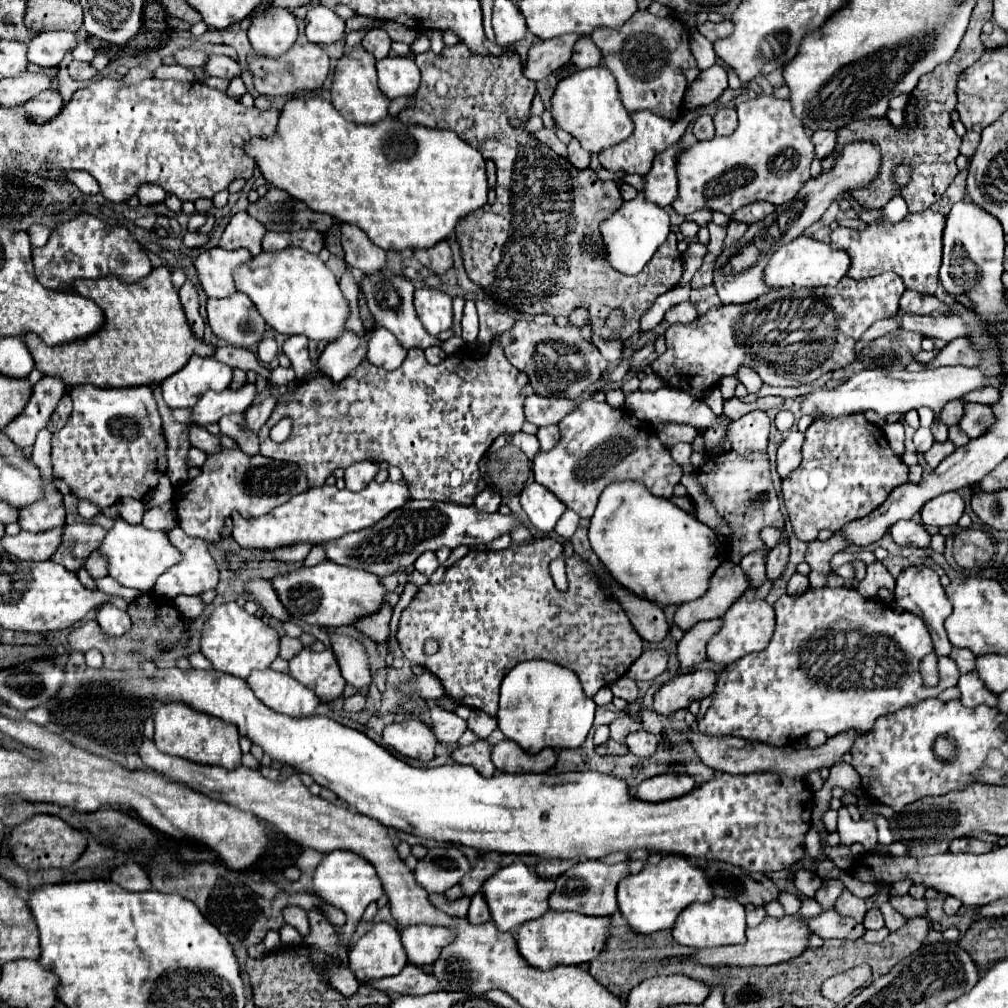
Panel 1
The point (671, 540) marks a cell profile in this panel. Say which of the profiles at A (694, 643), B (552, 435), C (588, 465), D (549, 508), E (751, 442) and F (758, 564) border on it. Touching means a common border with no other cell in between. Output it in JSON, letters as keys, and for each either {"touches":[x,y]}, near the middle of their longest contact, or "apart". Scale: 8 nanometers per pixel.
{"A":"apart","B":"apart","C":{"touches":[627,481]},"D":"apart","E":"apart","F":"apart"}

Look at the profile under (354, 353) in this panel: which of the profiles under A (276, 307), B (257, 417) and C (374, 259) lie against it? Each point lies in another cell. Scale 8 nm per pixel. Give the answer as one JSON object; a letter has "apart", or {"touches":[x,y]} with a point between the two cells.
{"A":{"touches":[338,339]},"B":"apart","C":"apart"}

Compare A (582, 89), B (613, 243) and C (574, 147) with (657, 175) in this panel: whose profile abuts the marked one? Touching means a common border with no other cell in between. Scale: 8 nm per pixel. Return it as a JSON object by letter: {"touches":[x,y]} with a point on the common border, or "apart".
{"A":"apart","B":{"touches":[650,201]},"C":"apart"}

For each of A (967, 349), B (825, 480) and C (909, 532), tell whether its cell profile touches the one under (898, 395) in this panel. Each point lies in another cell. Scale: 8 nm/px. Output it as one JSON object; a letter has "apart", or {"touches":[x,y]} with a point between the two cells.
{"A":{"touches":[953,364]},"B":{"touches":[832,418]},"C":"apart"}

